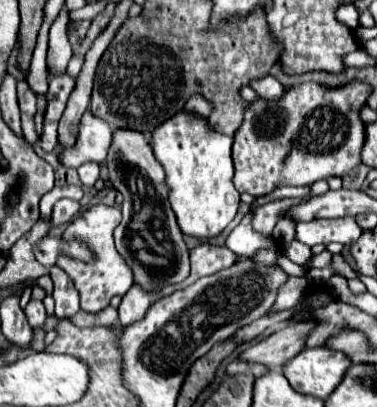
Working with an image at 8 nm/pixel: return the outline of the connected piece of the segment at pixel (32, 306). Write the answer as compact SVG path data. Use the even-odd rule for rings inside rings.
M30 300L26 310L24 310L26 318L28 318L28 324L32 330L36 328L42 328L44 322L46 322L46 310L44 310L44 304L38 302L38 300Z

